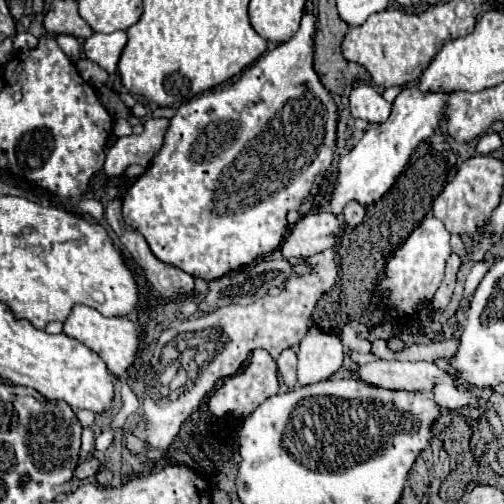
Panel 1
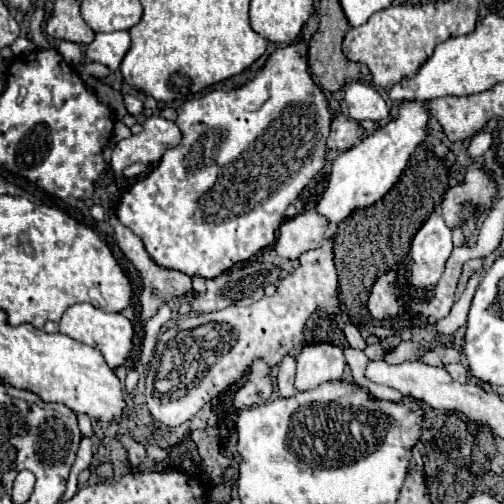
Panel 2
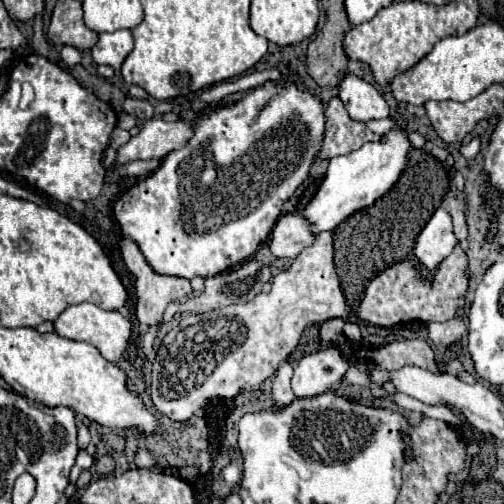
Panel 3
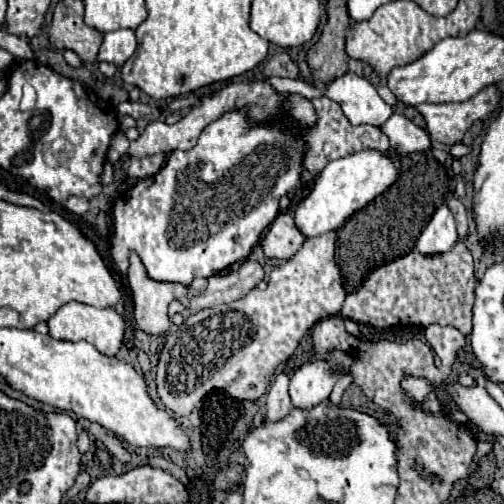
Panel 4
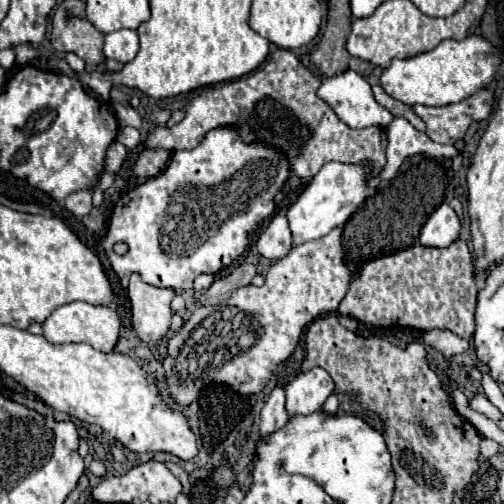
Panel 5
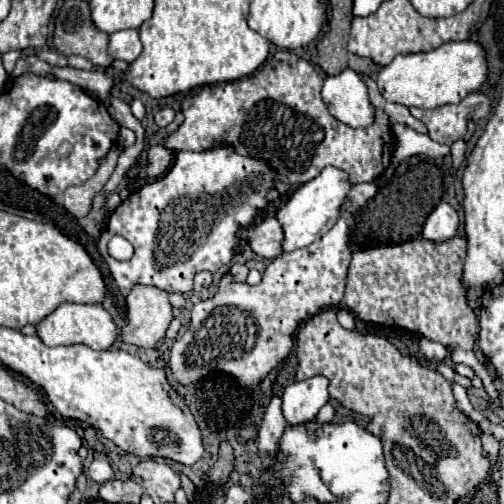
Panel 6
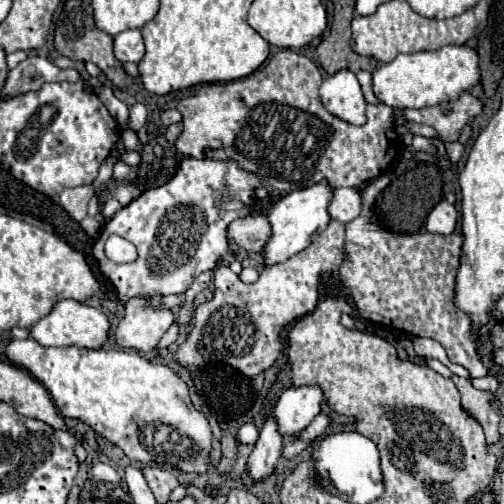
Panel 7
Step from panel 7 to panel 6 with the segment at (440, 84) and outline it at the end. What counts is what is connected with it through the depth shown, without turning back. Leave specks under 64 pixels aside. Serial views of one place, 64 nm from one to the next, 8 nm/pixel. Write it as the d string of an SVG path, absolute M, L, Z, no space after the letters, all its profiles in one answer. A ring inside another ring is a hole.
M470 40L446 42L430 52L396 56L392 64L378 72L376 84L388 102L398 102L408 108L436 108L444 104L458 104L466 94L476 92L486 82L486 70L484 50L480 44Z

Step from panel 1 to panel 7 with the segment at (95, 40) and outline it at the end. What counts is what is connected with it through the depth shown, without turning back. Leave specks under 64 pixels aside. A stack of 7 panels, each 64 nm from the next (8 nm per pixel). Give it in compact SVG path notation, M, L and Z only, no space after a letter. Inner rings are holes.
M124 30L114 36L114 54L120 62L138 64L144 58L144 38L140 30Z

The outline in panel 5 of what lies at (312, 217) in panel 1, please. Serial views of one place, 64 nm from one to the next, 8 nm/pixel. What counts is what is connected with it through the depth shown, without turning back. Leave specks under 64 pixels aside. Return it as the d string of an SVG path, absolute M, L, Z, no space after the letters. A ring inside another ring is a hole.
M278 212L270 220L270 224L260 232L256 248L268 260L280 260L290 252L290 248L292 248L290 228L288 228L288 220L282 212Z

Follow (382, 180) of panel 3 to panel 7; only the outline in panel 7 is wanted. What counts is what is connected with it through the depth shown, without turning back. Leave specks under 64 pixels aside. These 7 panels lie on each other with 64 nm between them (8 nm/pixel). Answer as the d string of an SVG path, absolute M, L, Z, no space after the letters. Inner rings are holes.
M320 182L320 184L304 188L304 190L290 192L284 198L280 198L266 214L268 226L270 226L270 238L260 252L262 264L264 266L280 264L280 262L292 258L294 254L302 252L312 242L312 238L316 234L320 234L326 228L326 224L330 222L330 216L326 210L330 198L332 198L332 190L326 186L326 182Z

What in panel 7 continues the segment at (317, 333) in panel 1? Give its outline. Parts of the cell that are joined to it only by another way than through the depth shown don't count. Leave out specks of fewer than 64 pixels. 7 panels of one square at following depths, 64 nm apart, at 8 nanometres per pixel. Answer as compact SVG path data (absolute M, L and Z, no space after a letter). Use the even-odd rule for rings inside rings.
M302 386L302 388L288 388L280 394L272 416L276 416L276 426L280 428L280 436L296 436L300 434L318 414L324 396L318 386Z

